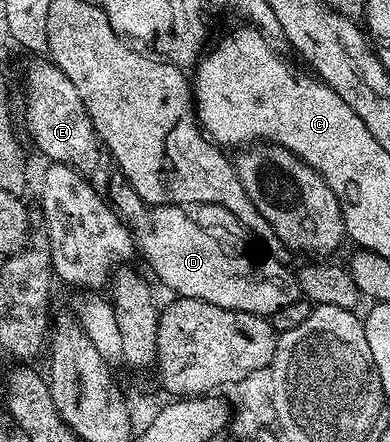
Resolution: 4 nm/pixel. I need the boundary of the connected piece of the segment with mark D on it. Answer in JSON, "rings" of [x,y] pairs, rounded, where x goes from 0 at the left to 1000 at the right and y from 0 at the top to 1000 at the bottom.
{"rings":[[[392,464],[374,475],[372,489],[354,502],[351,572],[377,588],[377,600],[408,624],[418,645],[441,654],[441,665],[515,676],[526,686],[546,686],[546,695],[577,695],[587,704],[628,704],[662,717],[692,719],[697,708],[721,704],[721,695],[741,695],[741,686],[769,679],[767,629],[744,618],[715,590],[685,586],[674,600],[654,602],[633,581],[610,581],[603,572],[579,572],[551,548],[541,527],[528,527],[467,464]]]}

